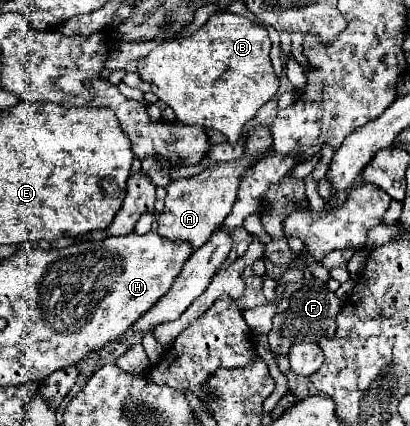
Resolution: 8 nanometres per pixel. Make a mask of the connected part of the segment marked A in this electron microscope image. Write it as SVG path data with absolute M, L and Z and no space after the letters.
M256 127L250 129L246 135L246 157L230 163L218 163L208 167L196 177L188 179L178 179L172 181L170 187L166 189L166 199L164 199L164 209L156 217L156 233L162 235L164 239L176 241L176 243L190 243L192 251L202 247L210 235L220 227L220 223L226 219L226 215L232 211L232 203L236 201L236 191L242 175L258 161L256 155L272 147L272 133L268 127Z

